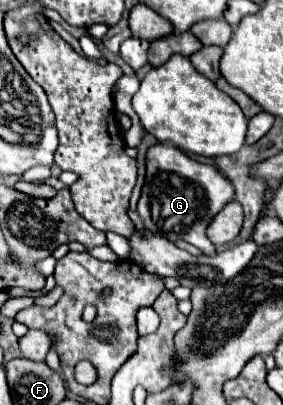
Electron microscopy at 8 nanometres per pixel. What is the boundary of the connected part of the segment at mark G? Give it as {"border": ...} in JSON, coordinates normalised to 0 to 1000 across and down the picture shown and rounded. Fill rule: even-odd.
{"border":[[[562,353],[519,373],[519,442],[484,506],[484,526],[527,570],[562,575],[604,595],[661,595],[710,615],[724,630],[753,630],[760,605],[731,590],[724,565],[739,546],[830,486],[830,467],[802,437],[788,437],[753,407],[717,407],[668,393],[625,363]]]}

